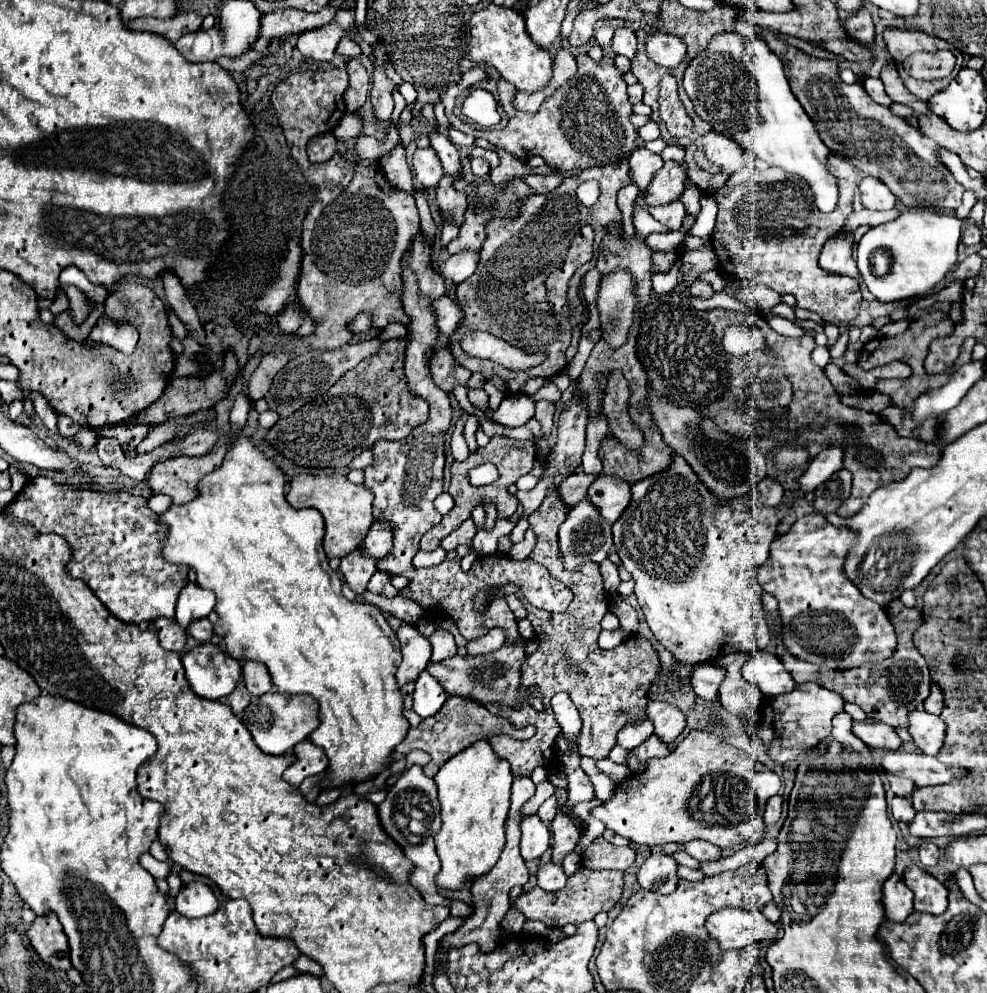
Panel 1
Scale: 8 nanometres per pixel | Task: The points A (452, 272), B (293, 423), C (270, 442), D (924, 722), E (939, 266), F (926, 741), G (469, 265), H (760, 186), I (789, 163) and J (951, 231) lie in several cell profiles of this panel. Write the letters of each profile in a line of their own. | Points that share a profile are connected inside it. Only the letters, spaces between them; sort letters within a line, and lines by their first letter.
A G
B C
D F
E J
H
I

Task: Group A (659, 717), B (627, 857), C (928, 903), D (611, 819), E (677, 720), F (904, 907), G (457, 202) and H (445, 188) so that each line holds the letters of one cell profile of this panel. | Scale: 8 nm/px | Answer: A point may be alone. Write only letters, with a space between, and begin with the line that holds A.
A E
B
C
D
F
G H

